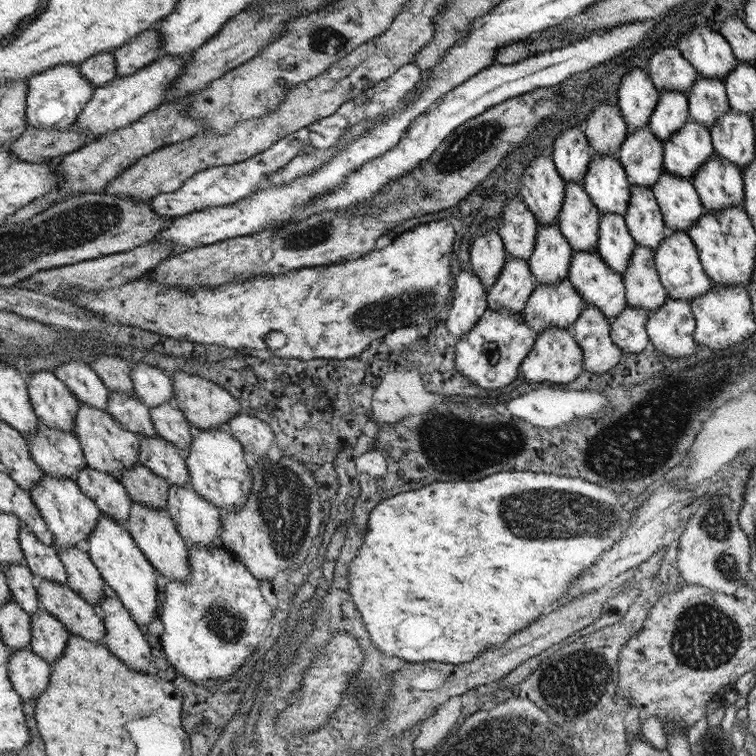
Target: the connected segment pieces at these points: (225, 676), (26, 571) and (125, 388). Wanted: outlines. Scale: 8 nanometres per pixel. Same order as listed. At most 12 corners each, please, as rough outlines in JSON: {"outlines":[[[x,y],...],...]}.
{"outlines":[[[189,546],[165,580],[161,648],[177,678],[213,686],[271,622],[231,552]],[[13,562],[3,572],[11,600],[39,614],[39,594],[31,568]],[[101,354],[91,370],[109,392],[133,394],[127,356]]]}

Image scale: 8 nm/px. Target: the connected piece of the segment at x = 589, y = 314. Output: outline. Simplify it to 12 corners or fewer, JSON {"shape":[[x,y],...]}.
{"shape":[[585,302],[571,336],[585,372],[603,374],[619,362],[611,326]]}

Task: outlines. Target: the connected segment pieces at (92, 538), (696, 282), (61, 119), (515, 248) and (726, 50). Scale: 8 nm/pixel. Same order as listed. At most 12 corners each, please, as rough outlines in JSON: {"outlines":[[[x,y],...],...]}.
{"outlines":[[[101,512],[85,550],[145,630],[157,616],[143,550]],[[667,232],[655,268],[667,296],[691,302],[713,280],[685,232]],[[79,66],[29,80],[27,128],[63,132],[95,88]],[[507,200],[499,236],[507,256],[529,262],[537,242],[535,214]],[[699,26],[679,38],[677,50],[699,78],[735,70],[731,44]]]}

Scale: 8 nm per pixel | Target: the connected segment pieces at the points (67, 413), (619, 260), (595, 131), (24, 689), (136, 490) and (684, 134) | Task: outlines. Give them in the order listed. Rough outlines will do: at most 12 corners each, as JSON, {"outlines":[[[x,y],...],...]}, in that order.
{"outlines":[[[31,372],[35,414],[75,430],[79,400],[53,372]],[[603,214],[597,254],[619,276],[635,252],[625,216]],[[601,104],[583,132],[595,154],[617,156],[627,124],[617,106]],[[31,646],[13,650],[9,682],[21,700],[49,686],[51,664]],[[141,462],[119,482],[129,502],[167,510],[169,484]],[[687,118],[663,142],[663,170],[691,182],[713,154],[711,130]]]}

